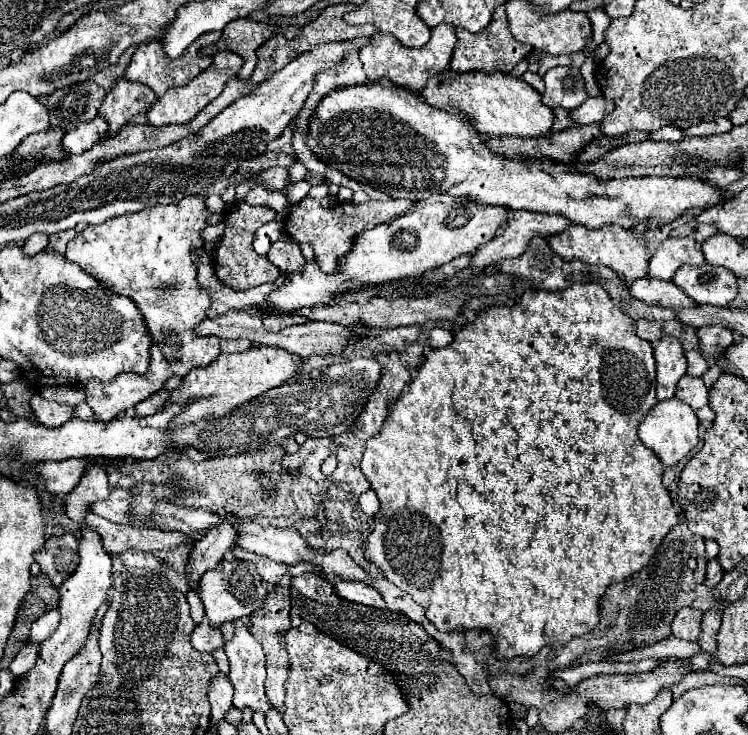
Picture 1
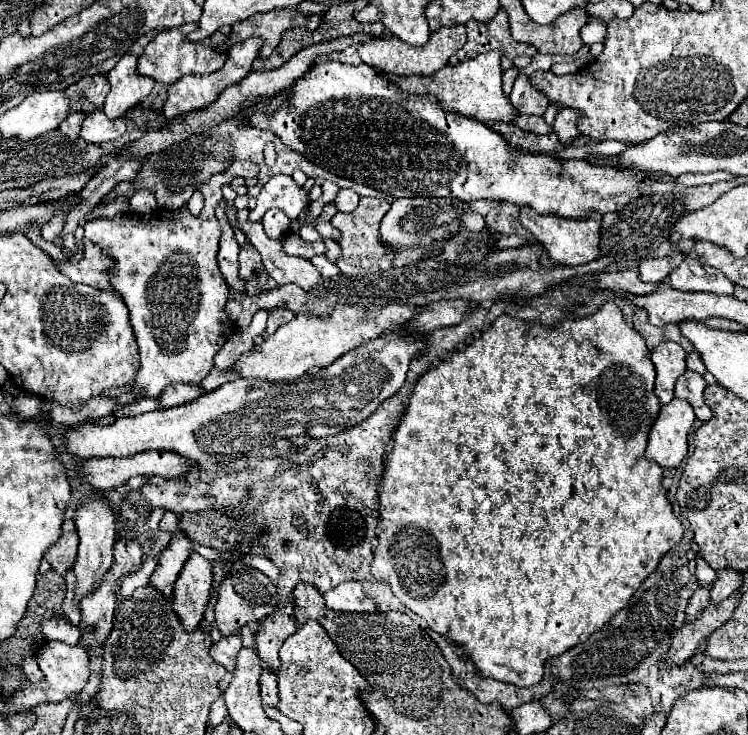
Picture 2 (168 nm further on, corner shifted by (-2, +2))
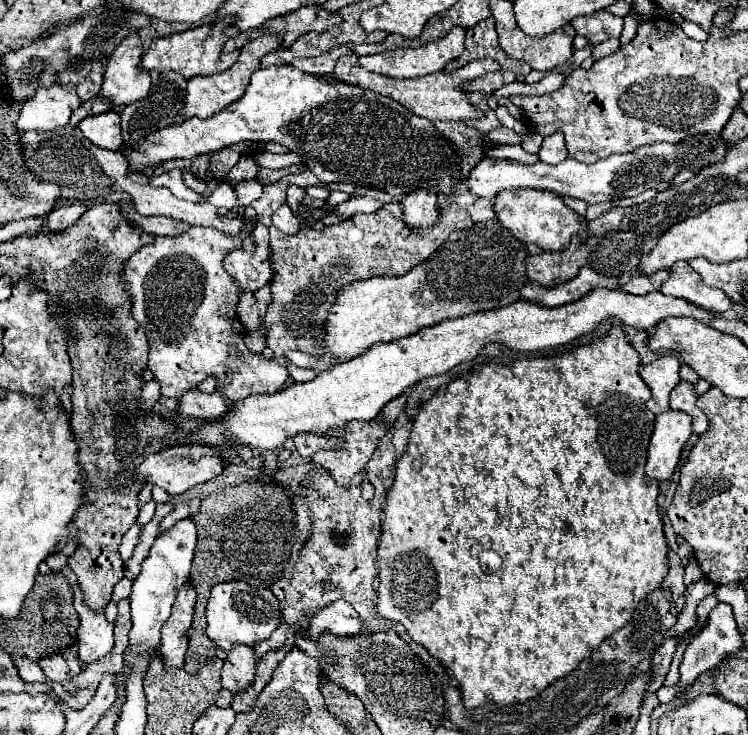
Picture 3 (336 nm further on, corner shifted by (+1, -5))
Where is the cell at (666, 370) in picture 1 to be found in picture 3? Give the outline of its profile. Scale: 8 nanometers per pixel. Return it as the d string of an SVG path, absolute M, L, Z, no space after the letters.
M662 355L654 363L644 365L640 369L642 381L652 391L652 399L646 401L646 407L654 415L670 411L668 397L670 397L670 391L680 383L678 369L680 369L680 363L678 363L678 359L674 355Z

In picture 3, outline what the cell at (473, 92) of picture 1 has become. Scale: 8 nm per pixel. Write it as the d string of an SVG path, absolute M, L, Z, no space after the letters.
M352 51L350 55L344 55L336 61L336 67L332 71L332 77L342 81L342 83L350 83L350 85L358 85L362 89L370 89L374 93L380 93L384 97L390 97L394 101L398 101L400 105L404 105L408 111L412 111L414 115L426 117L430 121L466 121L466 119L474 119L478 115L482 115L474 105L468 103L468 93L456 89L460 83L472 81L476 77L482 77L484 73L488 73L488 69L498 69L498 63L494 63L492 59L478 59L472 61L468 65L464 65L462 69L456 69L452 73L432 73L426 77L416 77L416 79L390 79L384 75L376 75L370 73L366 69L362 69L358 65L358 55Z

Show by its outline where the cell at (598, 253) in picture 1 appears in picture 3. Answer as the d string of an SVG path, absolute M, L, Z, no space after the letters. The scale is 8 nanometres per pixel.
M508 189L492 199L496 219L524 243L536 243L544 251L564 251L574 235L586 237L586 219L568 209L560 195L542 189Z

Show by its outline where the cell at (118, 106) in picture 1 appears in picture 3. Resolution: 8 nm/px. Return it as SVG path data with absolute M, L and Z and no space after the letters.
M130 33L130 37L126 37L108 57L100 95L110 99L116 107L130 105L150 91L150 75L140 69L140 57L142 41L138 33Z

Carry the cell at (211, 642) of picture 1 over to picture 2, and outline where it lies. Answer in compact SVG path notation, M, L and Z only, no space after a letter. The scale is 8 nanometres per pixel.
M235 634L235 636L223 636L217 644L211 646L209 650L209 656L213 660L217 660L219 664L223 664L227 670L233 670L235 666L235 658L237 658L237 652L241 650L241 636Z

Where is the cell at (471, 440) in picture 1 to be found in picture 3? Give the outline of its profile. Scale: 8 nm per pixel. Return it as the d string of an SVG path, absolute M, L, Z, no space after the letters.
M612 327L604 339L596 339L590 345L582 345L564 355L526 357L508 365L484 365L480 373L468 373L466 379L458 377L448 383L446 391L428 399L414 417L408 451L396 463L396 477L384 505L378 545L380 587L376 607L384 619L404 625L416 643L424 645L432 657L452 671L460 681L466 709L476 709L484 703L524 703L540 695L550 683L572 673L606 637L622 629L630 621L638 603L654 591L668 573L668 545L656 505L658 481L644 473L654 413L644 407L650 399L650 389L638 375L638 365L640 357L636 349L626 341L620 327Z

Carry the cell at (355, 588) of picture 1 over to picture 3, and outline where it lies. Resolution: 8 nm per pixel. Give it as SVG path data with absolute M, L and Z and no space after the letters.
M340 599L320 609L312 617L306 635L314 641L318 641L322 633L332 633L336 637L352 637L352 635L358 635L360 627L362 627L362 621L358 619L358 613L352 609L350 603Z

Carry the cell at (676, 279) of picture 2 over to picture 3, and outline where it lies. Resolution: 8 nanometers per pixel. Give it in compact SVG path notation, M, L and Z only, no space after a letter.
M678 261L676 265L672 265L668 273L670 275L660 289L664 295L686 299L688 303L694 303L696 307L712 313L724 313L732 307L732 301L726 297L726 293L704 285L702 277L686 261Z

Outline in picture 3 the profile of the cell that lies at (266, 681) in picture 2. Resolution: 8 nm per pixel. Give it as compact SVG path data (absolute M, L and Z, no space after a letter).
M268 651L262 655L260 663L258 663L258 671L256 671L256 681L252 685L254 693L260 693L264 689L264 685L272 679L272 673L276 669L276 665L280 663L280 651Z

